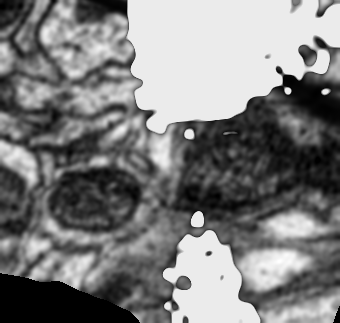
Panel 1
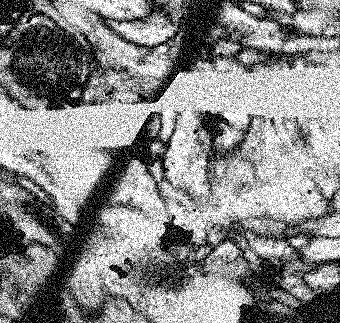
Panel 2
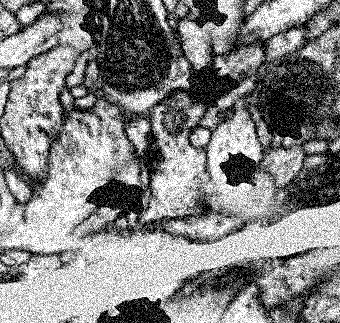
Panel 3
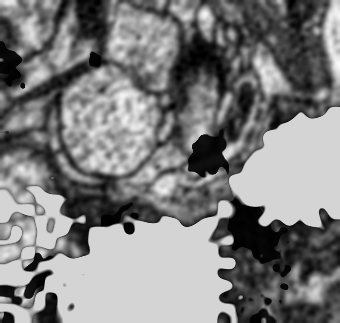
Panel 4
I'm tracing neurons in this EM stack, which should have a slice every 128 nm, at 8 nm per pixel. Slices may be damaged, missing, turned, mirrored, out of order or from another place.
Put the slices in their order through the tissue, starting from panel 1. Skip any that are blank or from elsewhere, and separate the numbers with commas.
1, 4, 2, 3

